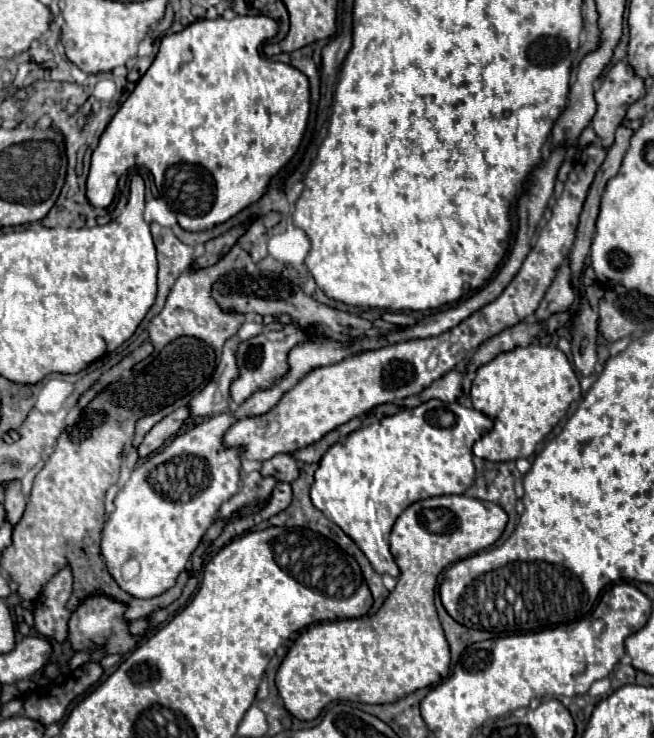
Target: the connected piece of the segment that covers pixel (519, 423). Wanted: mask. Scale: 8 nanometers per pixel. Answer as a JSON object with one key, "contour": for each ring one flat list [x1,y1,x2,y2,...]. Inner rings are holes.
{"contour":[[528,345,480,365,472,381,470,397,474,409,494,421,492,431,474,443,473,453,486,461,502,463,526,459,536,451,538,443,566,415,570,403,580,399,580,383,560,349]]}

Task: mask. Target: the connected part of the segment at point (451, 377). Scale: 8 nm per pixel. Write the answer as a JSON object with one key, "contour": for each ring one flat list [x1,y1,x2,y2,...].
{"contour":[[450,371,442,379,436,379,430,387,426,387,420,395,418,401,430,401,430,399,440,399,440,401,454,401,462,393,462,381,466,379,466,373,462,371]]}

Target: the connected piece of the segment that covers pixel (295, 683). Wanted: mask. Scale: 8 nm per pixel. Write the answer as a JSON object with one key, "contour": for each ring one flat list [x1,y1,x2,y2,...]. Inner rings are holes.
{"contour":[[466,495,430,497,430,499,424,499,424,501,416,501,416,503,412,503,412,505,410,505,410,507,408,507,408,509,396,519,394,529,392,529,392,535,390,535,390,551,392,551,392,555,394,555,394,559,396,559,396,565,400,567,400,579,398,579,398,585,396,585,396,579,394,579,394,577,390,577,390,575,384,575,384,577,382,577,382,579,384,579,384,585,386,585,388,591,392,591,394,587,396,587,396,589,388,595,388,599,384,601,384,605,380,607,378,613,374,613,374,615,364,615,364,617,360,617,360,619,342,619,342,621,326,621,326,623,318,623,318,625,306,629,306,631,296,639,296,643,290,647,290,651,288,651,288,655,284,657,284,661,282,661,280,669,278,669,278,675,276,675,278,693,280,693,280,697,282,697,284,705,286,705,286,709,288,709,294,717,298,717,298,719,302,719,302,721,314,721,314,719,320,715,320,711,322,711,328,703,332,703,332,701,394,703,394,701,402,699,402,697,406,697,406,695,410,695,410,693,414,693,414,691,418,691,418,689,430,687,430,685,440,683,442,679,446,679,446,675,450,673,450,645,448,645,448,641,446,641,446,637,444,637,444,629,442,629,442,623,440,623,438,613,436,613,436,607,434,607,434,591,436,591,438,575,440,575,450,563,456,563,456,561,464,559,466,555,474,555,474,553,478,553,478,551,482,551,482,549,494,545,494,543,500,539,500,535,502,535,506,523,508,523,508,515,506,515,506,511,502,511,502,507,498,507,496,503,480,501,480,499,472,499,472,497,466,497]]}

